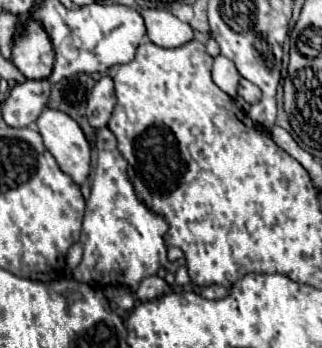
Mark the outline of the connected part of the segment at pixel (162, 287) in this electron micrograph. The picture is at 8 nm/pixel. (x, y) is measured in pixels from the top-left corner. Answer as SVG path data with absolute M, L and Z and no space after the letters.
M154 275L154 277L146 277L146 279L140 283L136 295L138 295L140 301L150 301L150 299L160 297L162 293L170 293L170 291L172 291L172 285L168 285L162 277Z

